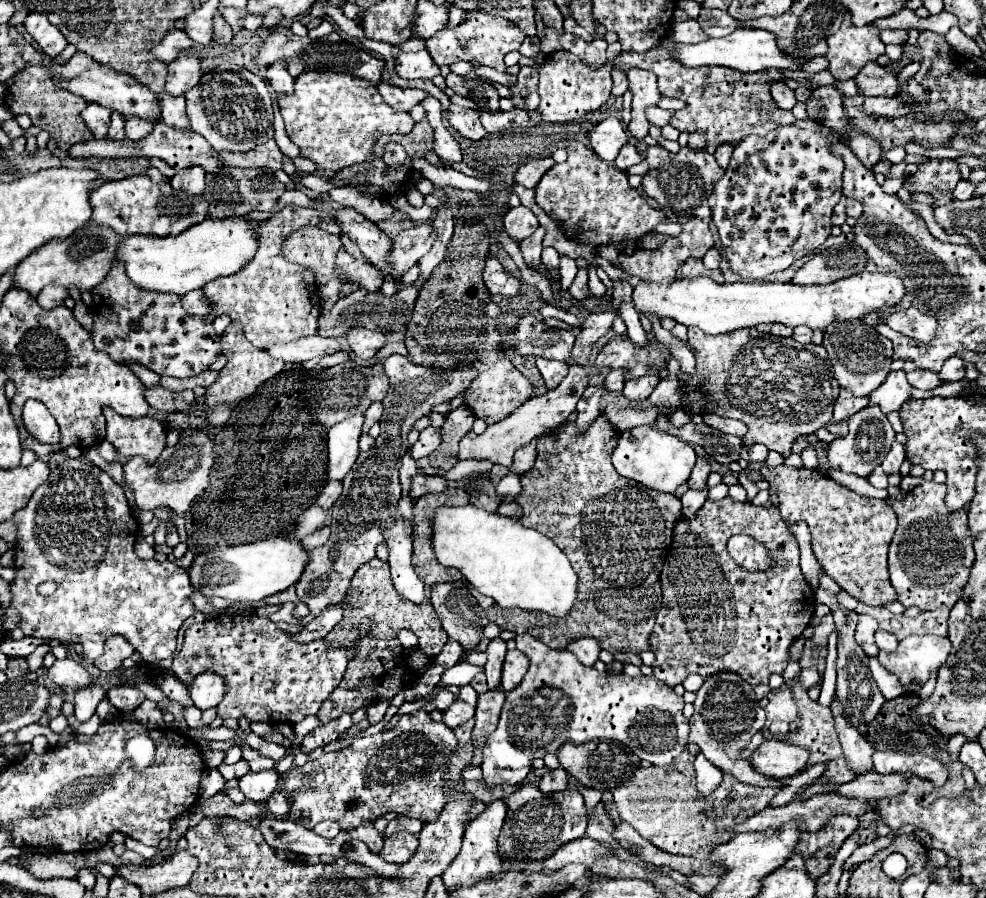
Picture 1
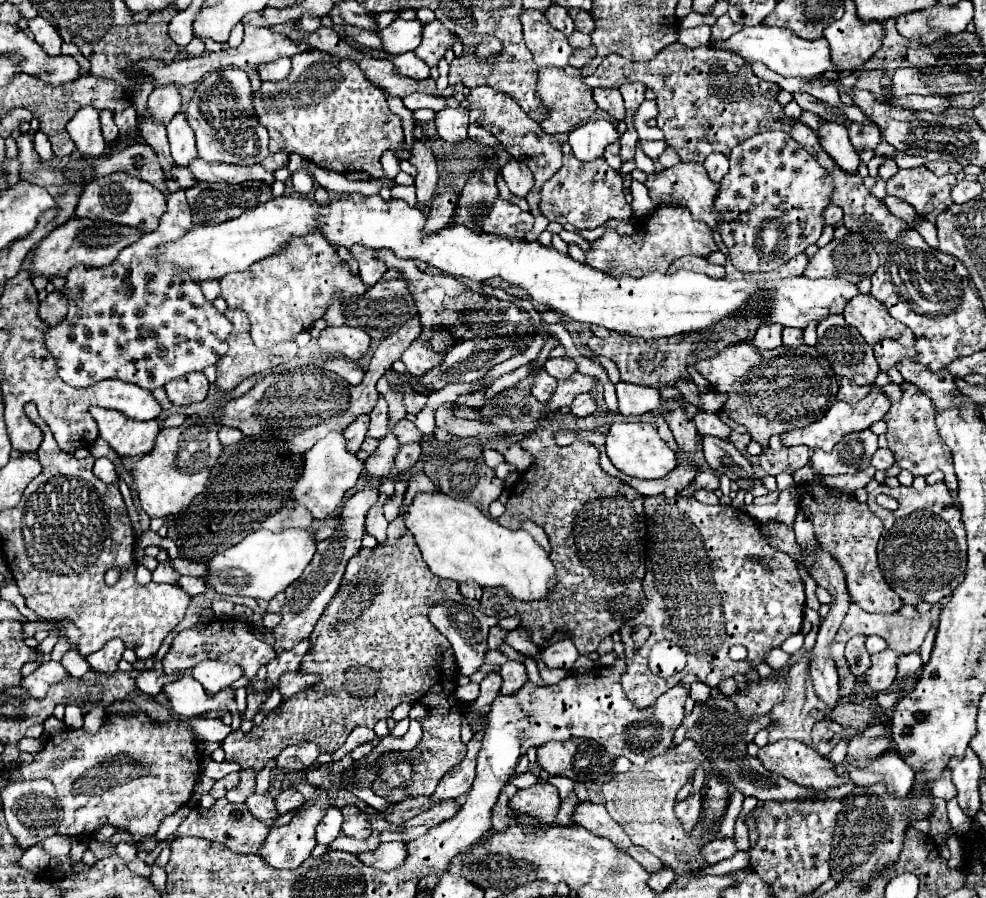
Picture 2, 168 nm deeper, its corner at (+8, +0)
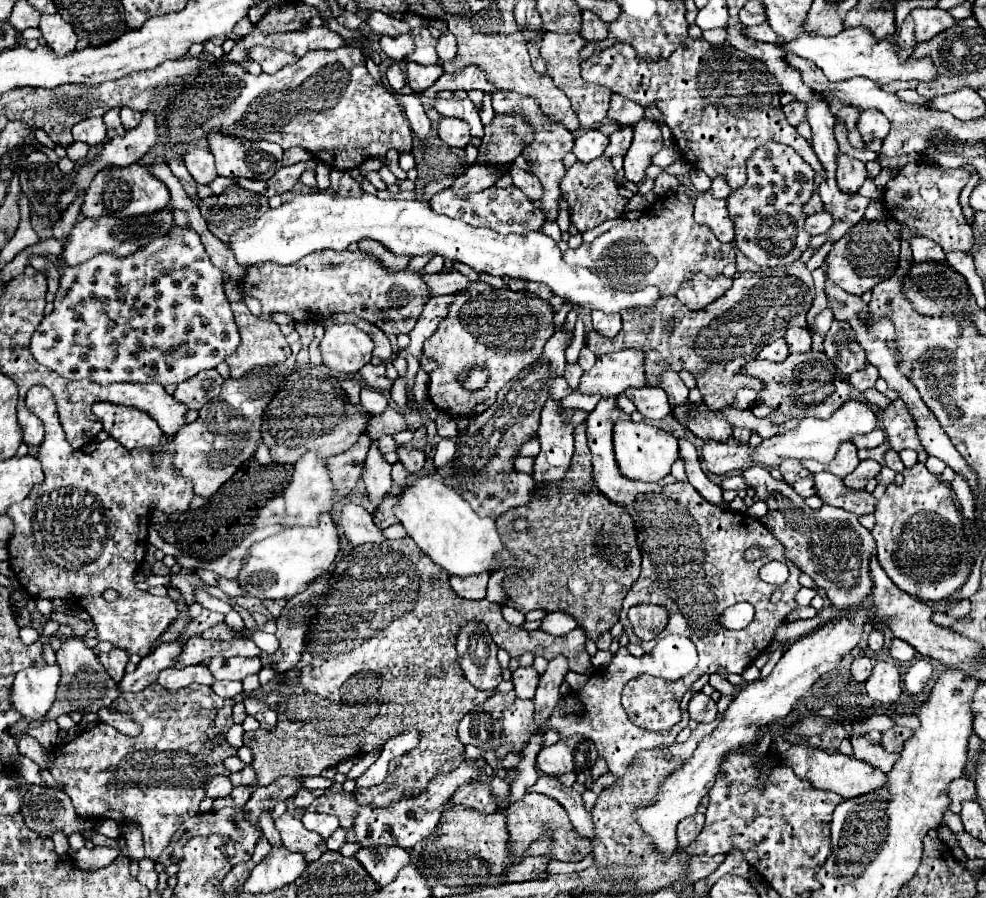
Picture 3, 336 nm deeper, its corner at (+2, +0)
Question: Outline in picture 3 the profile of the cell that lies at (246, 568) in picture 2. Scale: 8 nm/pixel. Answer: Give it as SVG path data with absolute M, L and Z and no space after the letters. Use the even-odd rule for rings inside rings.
M322 514L320 524L316 528L312 526L290 528L266 540L254 542L248 548L248 556L242 562L242 570L236 582L248 596L260 600L292 598L296 592L304 590L306 584L312 582L316 576L328 572L338 552L340 552L340 542L336 526L328 514Z

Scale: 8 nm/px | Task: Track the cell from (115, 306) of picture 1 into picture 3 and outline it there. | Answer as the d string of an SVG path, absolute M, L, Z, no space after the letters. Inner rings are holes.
M172 226L170 232L154 242L150 242L146 248L140 248L138 252L134 252L132 256L126 258L114 258L110 254L98 254L78 266L66 266L62 276L60 276L60 288L56 292L54 298L54 310L50 316L44 316L38 330L32 336L32 356L46 368L58 372L60 376L68 378L68 380L92 380L96 384L112 384L112 382L158 382L162 386L166 384L178 384L182 380L192 378L194 374L202 372L202 370L210 370L216 368L220 362L224 362L226 356L234 354L236 348L240 344L240 334L230 310L230 304L224 296L224 284L222 284L222 274L216 266L212 266L202 242L200 242L200 234L196 230L192 230L190 226Z

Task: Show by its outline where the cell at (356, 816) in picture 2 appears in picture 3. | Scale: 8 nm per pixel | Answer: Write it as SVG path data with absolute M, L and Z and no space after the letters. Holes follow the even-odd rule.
M326 790L326 794L322 794L318 800L314 800L308 808L308 812L330 812L334 816L340 818L340 826L344 830L350 830L354 826L354 816L358 814L358 804L354 800L352 794L332 794L330 790Z

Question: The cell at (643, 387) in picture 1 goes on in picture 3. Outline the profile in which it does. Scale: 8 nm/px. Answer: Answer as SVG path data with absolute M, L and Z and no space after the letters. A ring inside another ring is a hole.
M628 388L624 392L636 406L636 410L650 420L660 420L670 412L666 392L662 388Z

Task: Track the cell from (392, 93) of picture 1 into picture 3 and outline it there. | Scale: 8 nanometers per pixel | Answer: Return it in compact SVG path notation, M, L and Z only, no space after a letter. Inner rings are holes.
M436 98L432 104L442 116L452 116L452 118L460 118L466 120L470 124L470 134L476 138L484 136L484 128L480 122L478 112L474 110L474 104L470 98L464 100L444 100L444 98Z

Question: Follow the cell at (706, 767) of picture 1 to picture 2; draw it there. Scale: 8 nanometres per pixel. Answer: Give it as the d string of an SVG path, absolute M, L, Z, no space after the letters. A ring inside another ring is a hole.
M694 794L688 796L684 802L678 802L674 812L678 816L678 820L682 822L684 830L690 834L694 830L694 826L698 824L700 818L700 810L702 810L702 794Z

